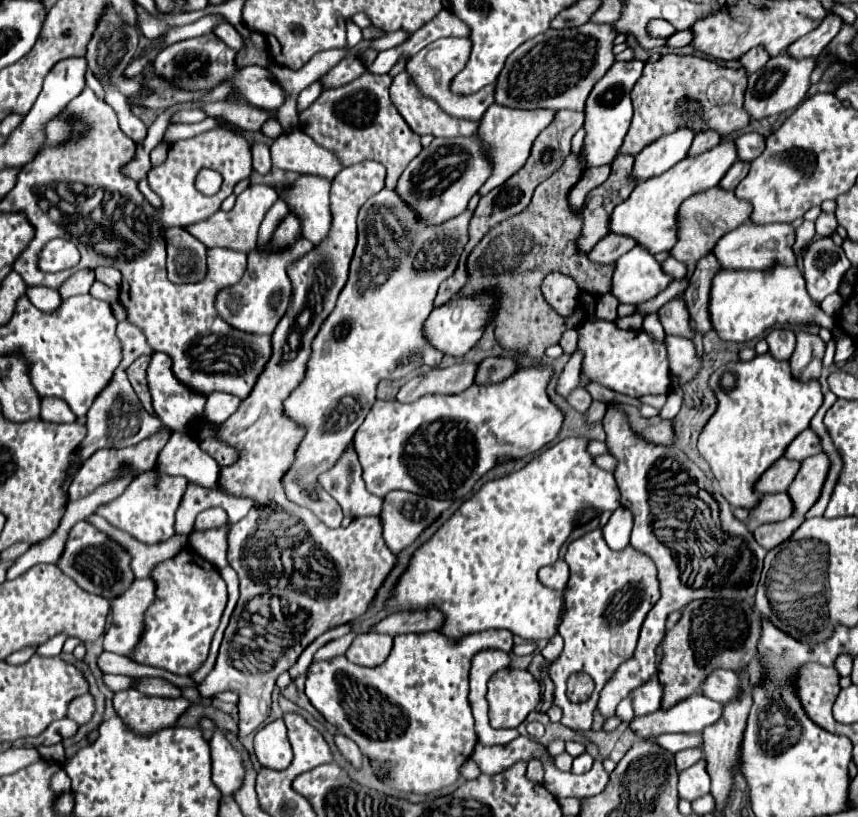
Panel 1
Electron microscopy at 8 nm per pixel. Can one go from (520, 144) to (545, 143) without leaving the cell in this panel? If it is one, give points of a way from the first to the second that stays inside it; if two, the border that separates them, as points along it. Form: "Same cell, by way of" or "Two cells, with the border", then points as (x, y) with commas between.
Two cells, with the border (492, 191), (503, 185), (505, 181), (508, 181), (525, 166), (535, 139), (542, 133), (542, 130), (545, 130), (553, 122), (556, 112)

